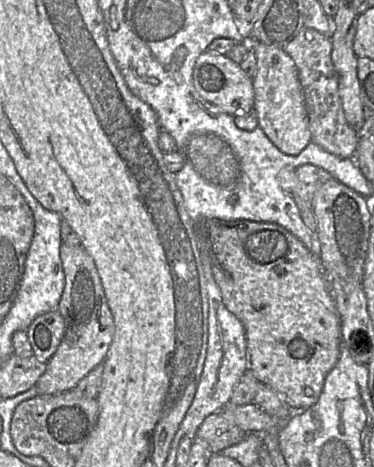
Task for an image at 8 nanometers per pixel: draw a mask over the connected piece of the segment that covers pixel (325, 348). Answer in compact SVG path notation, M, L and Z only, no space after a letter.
M208 218L204 219L202 223L197 223L196 229L198 232L198 248L201 253L201 260L202 253L208 252L209 263L214 279L220 289L222 301L226 308L242 322L245 328L249 369L252 370L258 382L264 383L273 389L292 411L301 411L309 408L319 399L325 378L338 361L342 341L340 316L334 298L329 291L329 283L327 283L321 259L315 256L287 229L275 223Z

